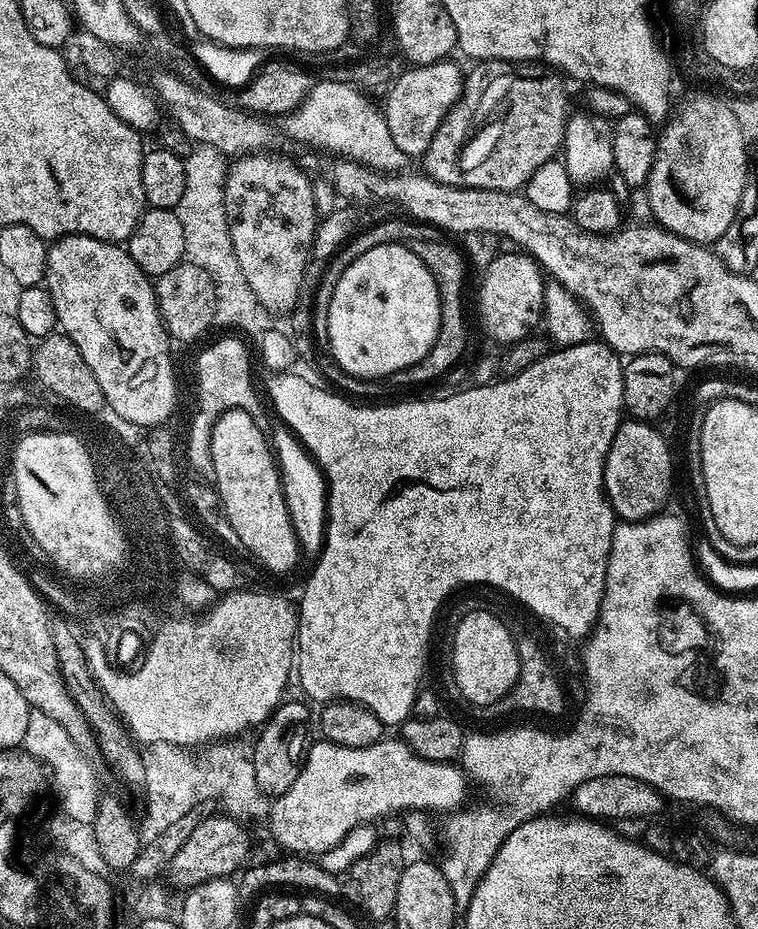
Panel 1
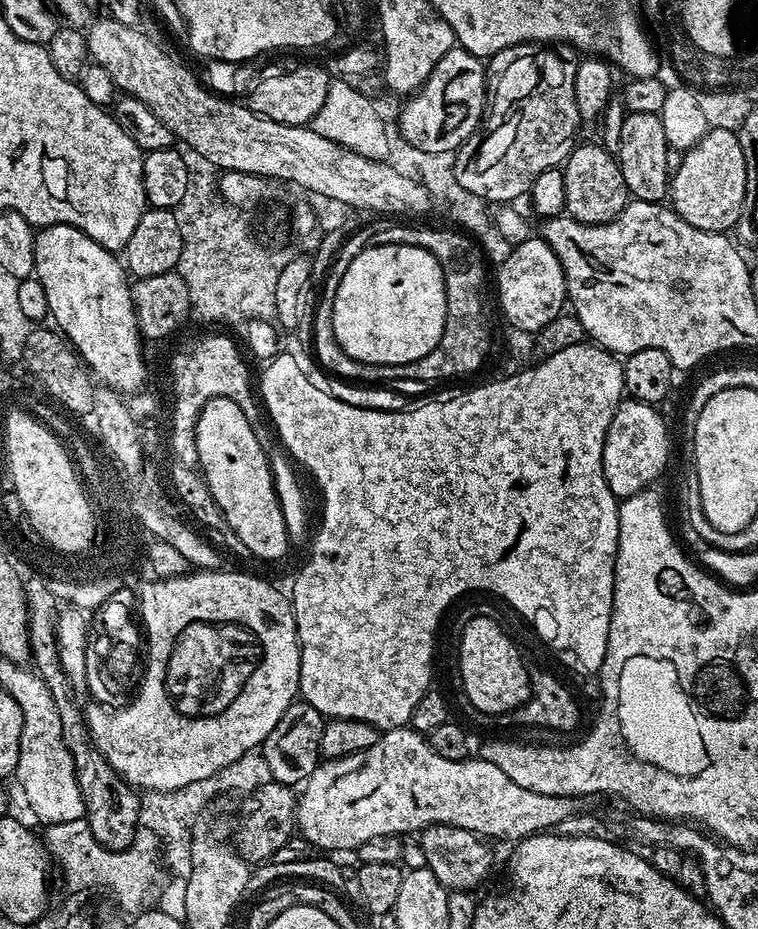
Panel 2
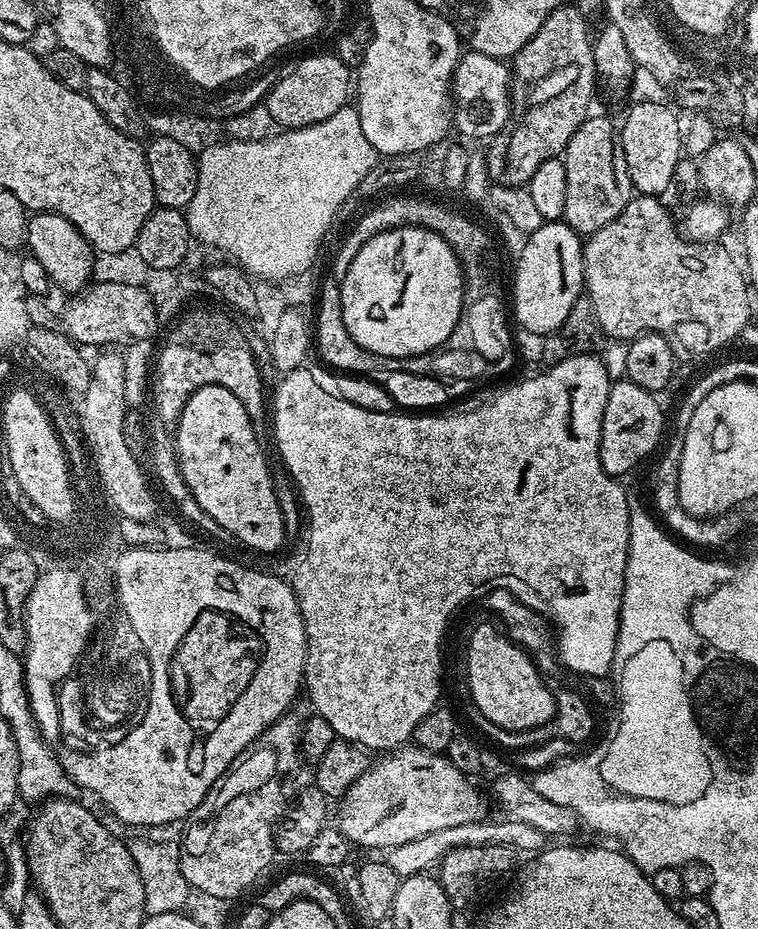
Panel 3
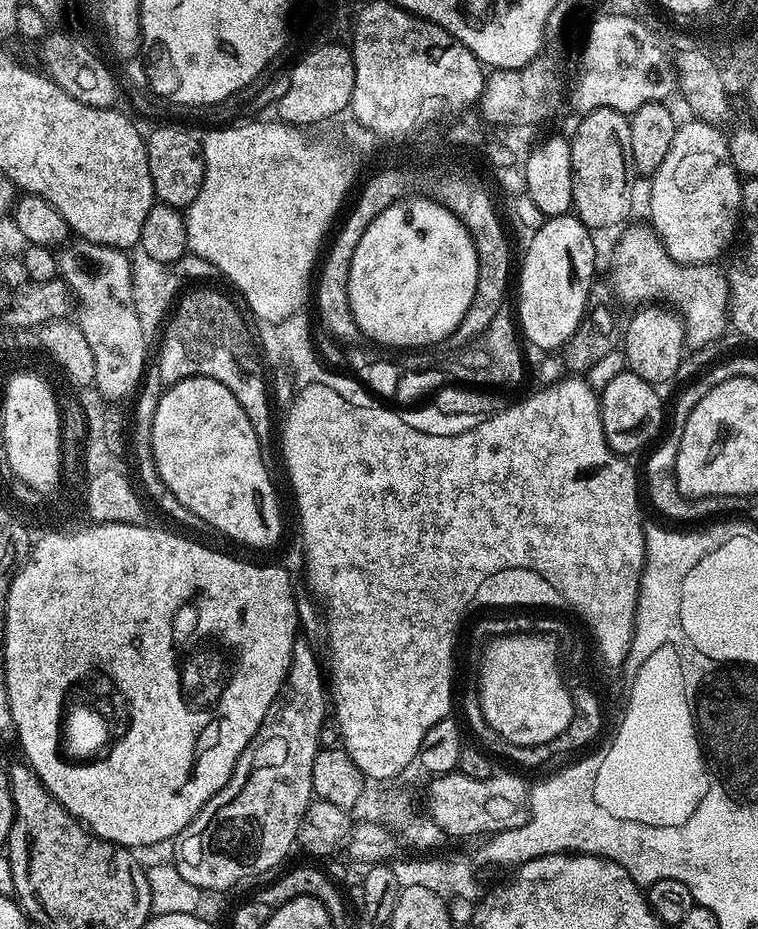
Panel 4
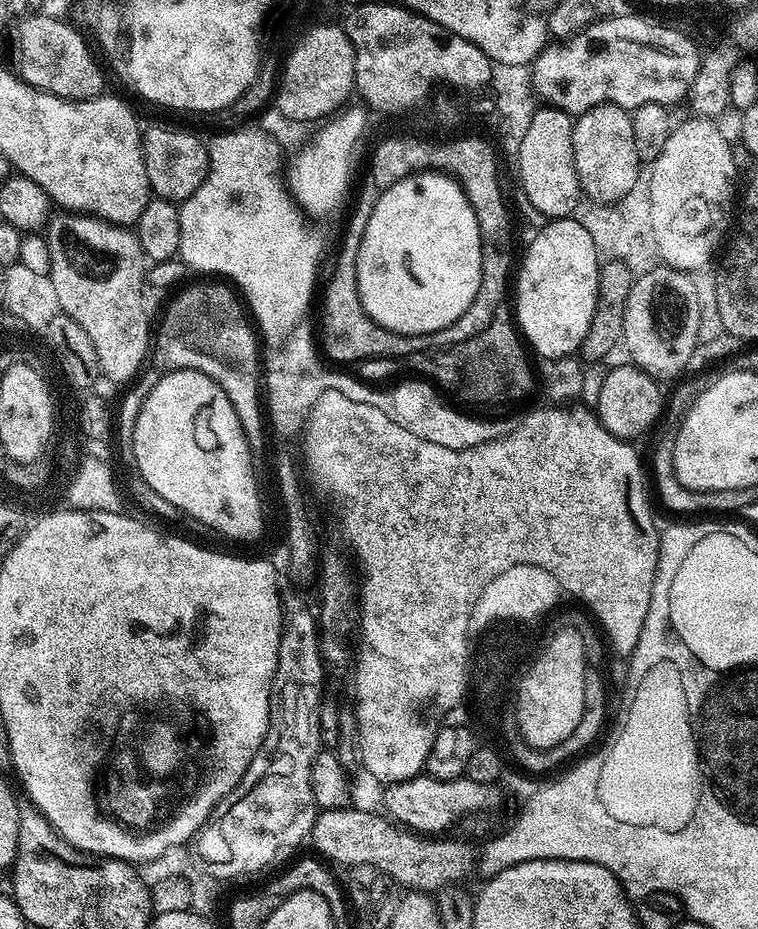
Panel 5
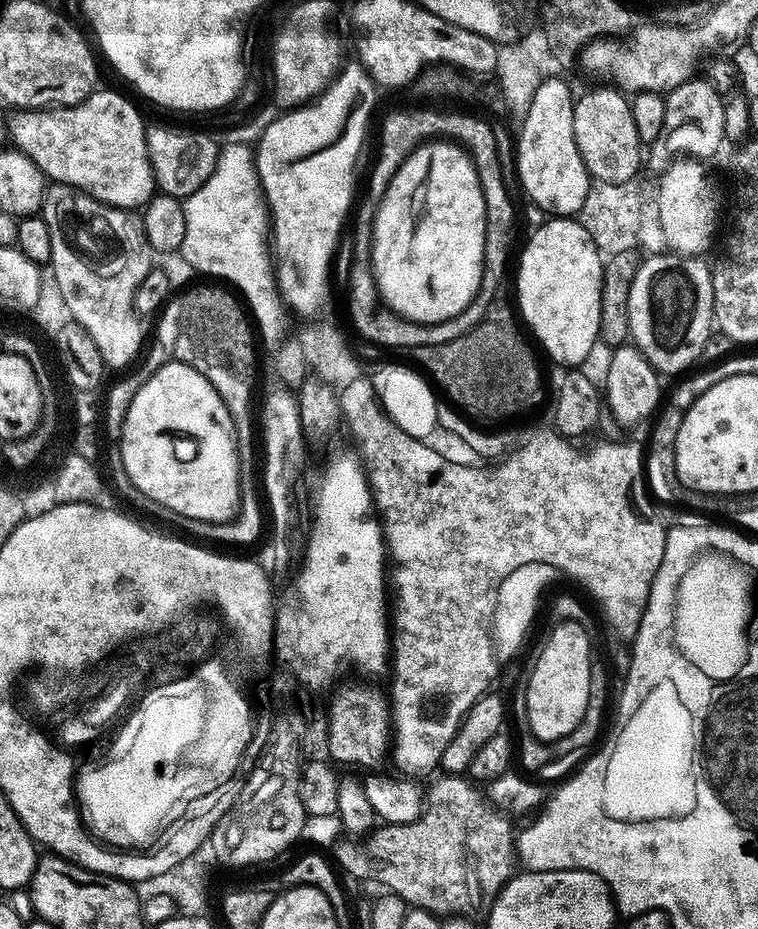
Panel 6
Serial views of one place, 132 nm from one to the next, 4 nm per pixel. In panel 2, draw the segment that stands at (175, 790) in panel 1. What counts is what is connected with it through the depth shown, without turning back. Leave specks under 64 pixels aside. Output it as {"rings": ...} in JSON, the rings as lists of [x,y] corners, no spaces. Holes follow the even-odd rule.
{"rings":[[[254,756],[244,757],[238,762],[238,768],[224,768],[208,779],[194,782],[190,786],[180,787],[176,791],[164,793],[151,793],[148,800],[143,801],[140,807],[140,828],[143,831],[154,833],[157,837],[168,842],[187,841],[193,830],[199,823],[198,818],[208,802],[214,799],[217,794],[230,790],[242,790],[241,792],[252,792],[258,788],[262,782],[262,777],[258,773],[252,772],[259,769],[259,759]]]}

